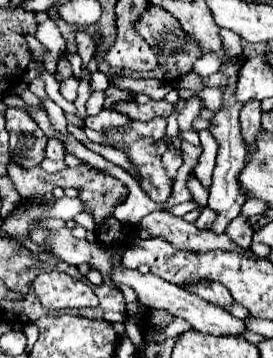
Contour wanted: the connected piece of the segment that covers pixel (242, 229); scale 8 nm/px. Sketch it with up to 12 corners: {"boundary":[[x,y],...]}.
{"boundary":[[237,216],[225,230],[231,242],[249,250],[253,228]]}

